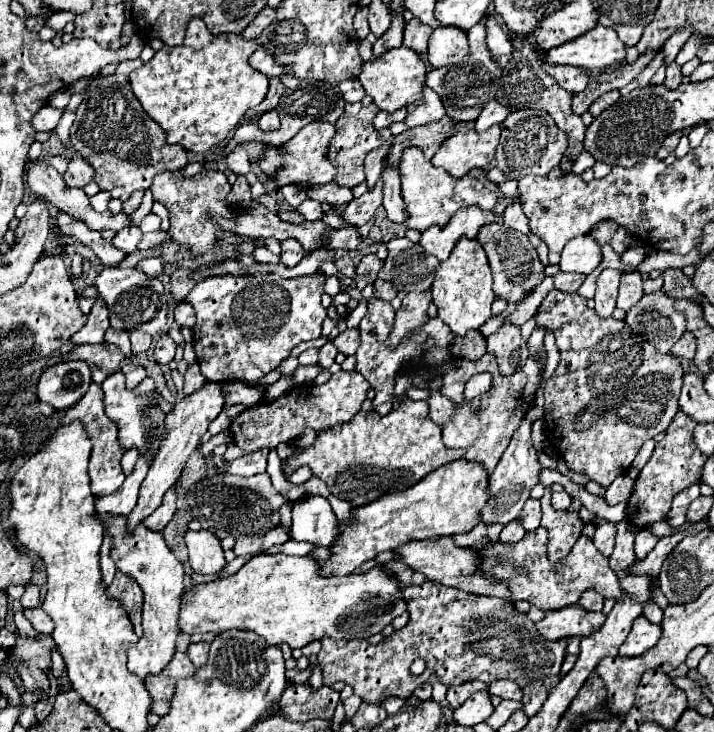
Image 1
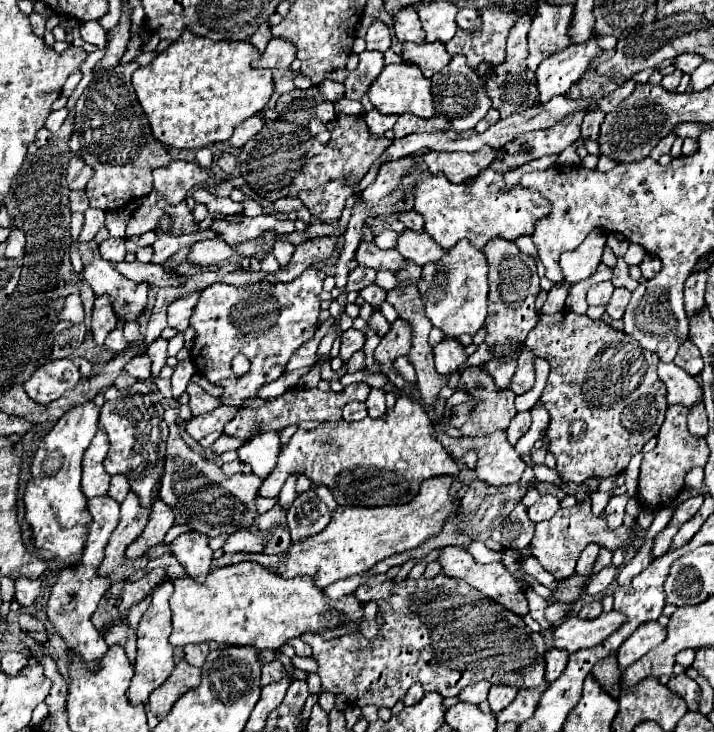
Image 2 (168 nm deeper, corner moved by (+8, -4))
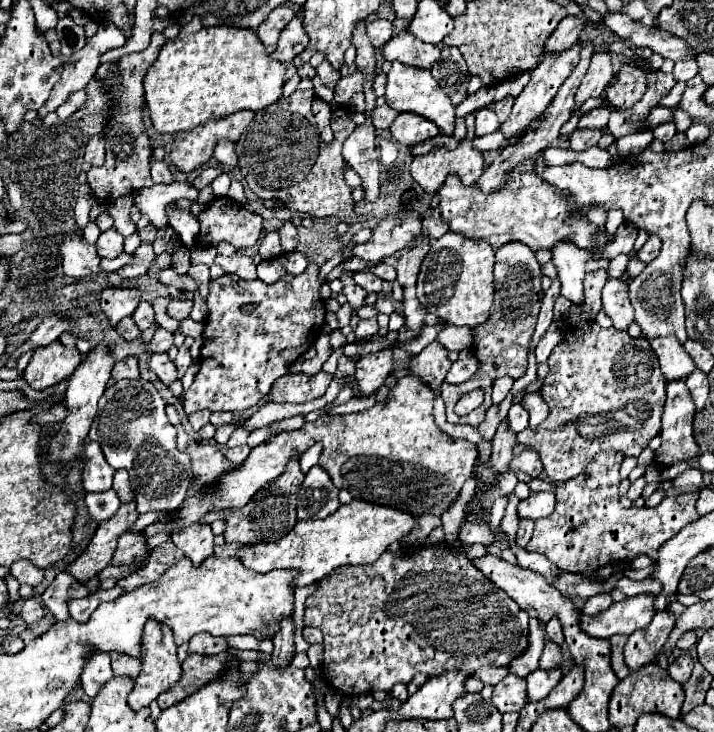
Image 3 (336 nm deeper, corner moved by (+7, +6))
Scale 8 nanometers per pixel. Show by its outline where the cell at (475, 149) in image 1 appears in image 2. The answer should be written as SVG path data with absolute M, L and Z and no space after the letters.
M484 145L476 153L462 153L462 151L426 151L424 161L432 175L444 173L452 183L464 183L476 177L480 171L490 167L496 159L496 149Z

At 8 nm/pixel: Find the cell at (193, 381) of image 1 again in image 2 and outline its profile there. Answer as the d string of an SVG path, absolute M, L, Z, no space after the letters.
M184 359L174 367L174 375L172 375L172 395L174 395L174 399L178 399L186 391L188 383L192 381L194 375L196 375L196 367L190 359Z

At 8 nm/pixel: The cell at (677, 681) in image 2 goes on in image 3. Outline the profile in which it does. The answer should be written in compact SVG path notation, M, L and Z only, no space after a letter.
M683 651L683 653L681 653L679 657L675 657L675 659L669 663L669 667L667 667L669 675L671 675L675 681L679 681L679 683L685 683L685 681L689 679L691 669L693 669L693 657L691 657L689 651Z

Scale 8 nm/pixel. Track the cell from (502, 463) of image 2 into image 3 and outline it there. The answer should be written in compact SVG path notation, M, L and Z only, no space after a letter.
M523 451L521 455L513 457L513 461L511 461L511 469L521 469L521 471L529 473L531 477L539 477L539 473L543 471L541 457L537 457L535 451Z

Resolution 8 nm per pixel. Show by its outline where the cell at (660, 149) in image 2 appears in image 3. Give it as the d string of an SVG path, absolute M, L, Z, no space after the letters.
M669 121L669 123L661 123L659 127L653 129L655 139L659 139L659 141L663 141L663 143L667 143L675 133L677 133L677 129L675 129L675 123L673 123L673 121Z

